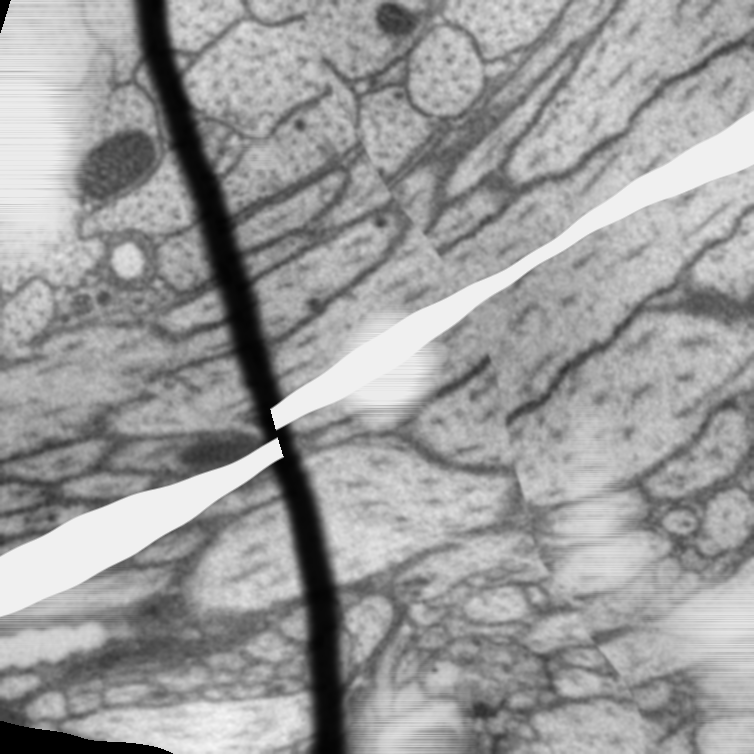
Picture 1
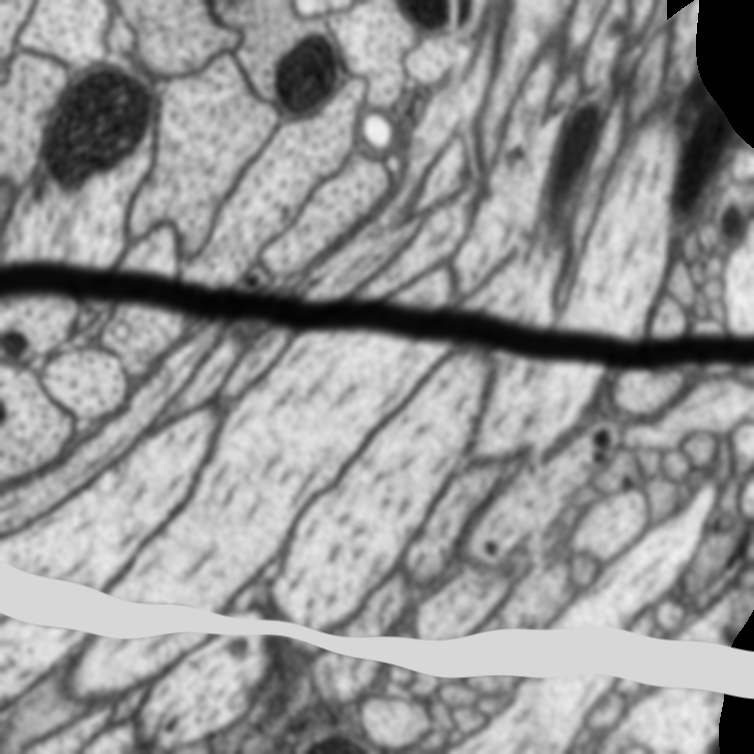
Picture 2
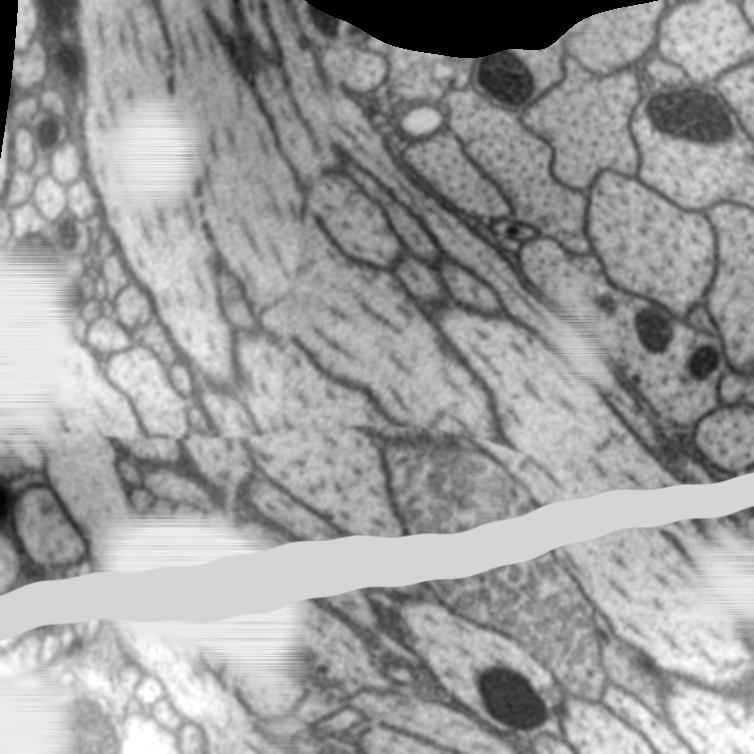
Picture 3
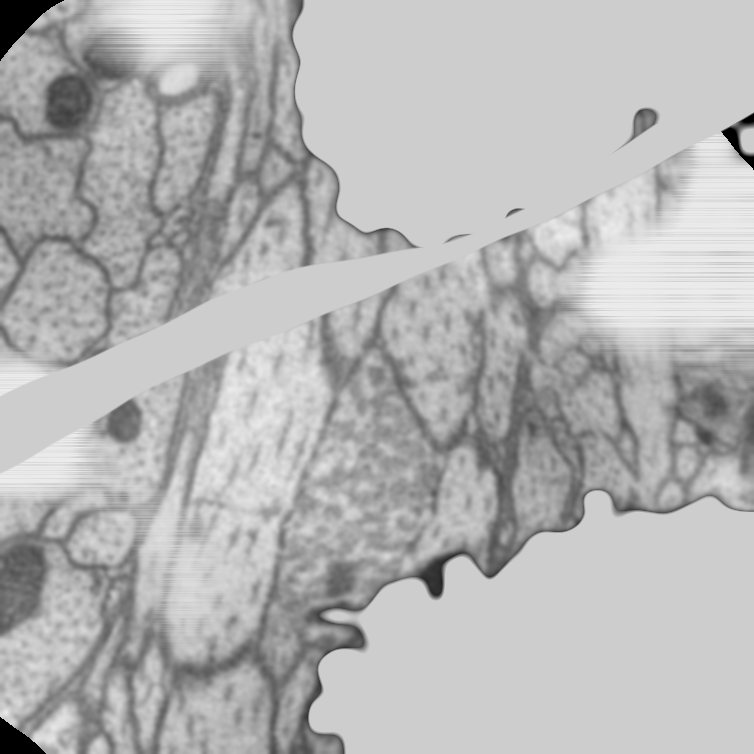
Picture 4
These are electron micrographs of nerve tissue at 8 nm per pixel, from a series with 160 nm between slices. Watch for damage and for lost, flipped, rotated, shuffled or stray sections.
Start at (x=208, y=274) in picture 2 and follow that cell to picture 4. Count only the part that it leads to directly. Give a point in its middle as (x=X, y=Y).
(x=118, y=171)

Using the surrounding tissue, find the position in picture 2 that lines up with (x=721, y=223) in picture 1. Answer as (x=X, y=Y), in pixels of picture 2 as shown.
(x=163, y=673)

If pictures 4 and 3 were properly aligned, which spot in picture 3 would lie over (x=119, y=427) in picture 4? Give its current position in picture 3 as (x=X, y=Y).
(x=668, y=328)

